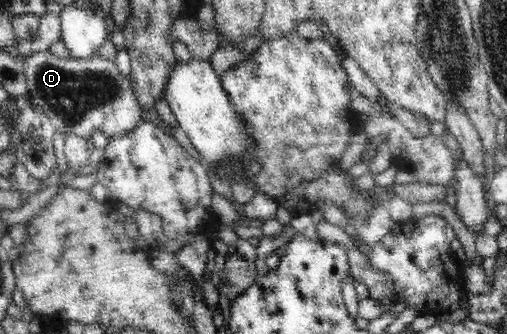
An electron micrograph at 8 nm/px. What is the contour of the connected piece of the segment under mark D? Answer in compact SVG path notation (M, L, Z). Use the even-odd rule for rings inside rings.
M37 51L25 57L25 66L22 67L22 76L29 85L29 93L26 99L31 100L47 113L56 131L65 136L75 134L80 138L89 138L96 130L104 133L106 138L125 135L133 130L141 122L144 108L137 100L127 75L119 73L116 65L109 60L101 58L98 54L91 58L78 61L69 58L61 58L51 51Z

